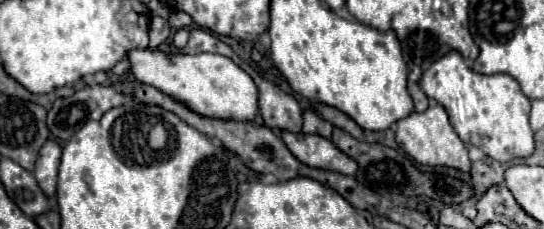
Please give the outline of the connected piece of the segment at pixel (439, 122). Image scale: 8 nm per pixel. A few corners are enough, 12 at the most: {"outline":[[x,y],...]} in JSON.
{"outline":[[441,104],[397,122],[419,164],[469,172],[467,148]]}

